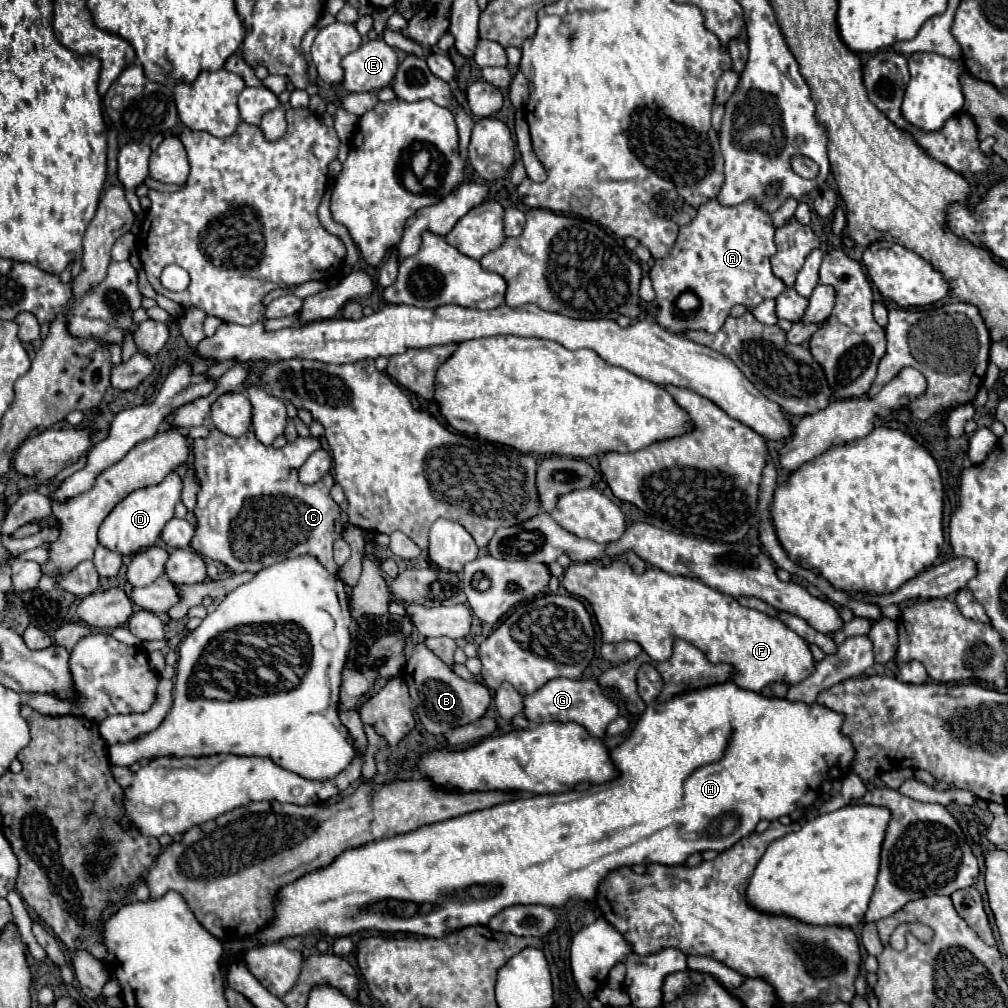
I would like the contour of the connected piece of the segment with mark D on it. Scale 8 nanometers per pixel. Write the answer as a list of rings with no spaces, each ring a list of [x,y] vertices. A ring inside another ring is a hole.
[[[169,473],[159,485],[137,489],[129,493],[101,523],[99,543],[111,551],[117,551],[123,557],[135,555],[151,547],[159,539],[165,523],[173,517],[175,503],[181,499],[181,487],[183,487],[181,477],[177,473]]]

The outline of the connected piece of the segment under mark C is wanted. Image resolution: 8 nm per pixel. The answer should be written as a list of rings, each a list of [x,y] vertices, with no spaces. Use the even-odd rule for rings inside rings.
[[[213,429],[207,439],[195,439],[193,469],[199,481],[195,517],[199,521],[199,527],[195,531],[191,547],[213,561],[225,563],[235,573],[257,573],[283,559],[293,559],[301,555],[311,555],[329,573],[337,573],[339,567],[333,561],[333,543],[341,537],[343,523],[339,515],[339,505],[329,495],[333,483],[303,485],[297,479],[299,467],[317,449],[321,449],[321,443],[315,437],[297,437],[295,443],[287,443],[281,449],[267,447],[255,437],[253,431],[247,431],[245,435],[235,439],[221,433],[219,429]]]

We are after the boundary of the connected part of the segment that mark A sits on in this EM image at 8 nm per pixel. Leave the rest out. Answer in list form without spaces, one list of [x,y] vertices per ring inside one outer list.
[[[715,199],[707,201],[703,207],[699,207],[697,217],[687,227],[679,229],[679,239],[671,255],[667,259],[655,261],[653,269],[649,271],[655,299],[645,305],[645,313],[651,315],[653,309],[657,309],[653,313],[655,321],[675,335],[683,335],[685,331],[717,333],[723,327],[725,319],[731,315],[733,305],[739,303],[753,309],[761,301],[773,299],[775,295],[783,293],[787,289],[785,283],[771,273],[771,257],[777,251],[773,235],[775,227],[771,223],[771,217],[755,207],[753,201],[745,201],[735,207],[723,207],[715,203]]]

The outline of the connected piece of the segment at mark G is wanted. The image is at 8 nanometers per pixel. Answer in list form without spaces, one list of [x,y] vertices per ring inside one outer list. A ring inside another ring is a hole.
[[[551,679],[535,693],[523,695],[523,715],[533,725],[547,721],[575,721],[583,725],[591,735],[605,737],[605,729],[619,715],[619,709],[613,699],[601,691],[595,679]]]

